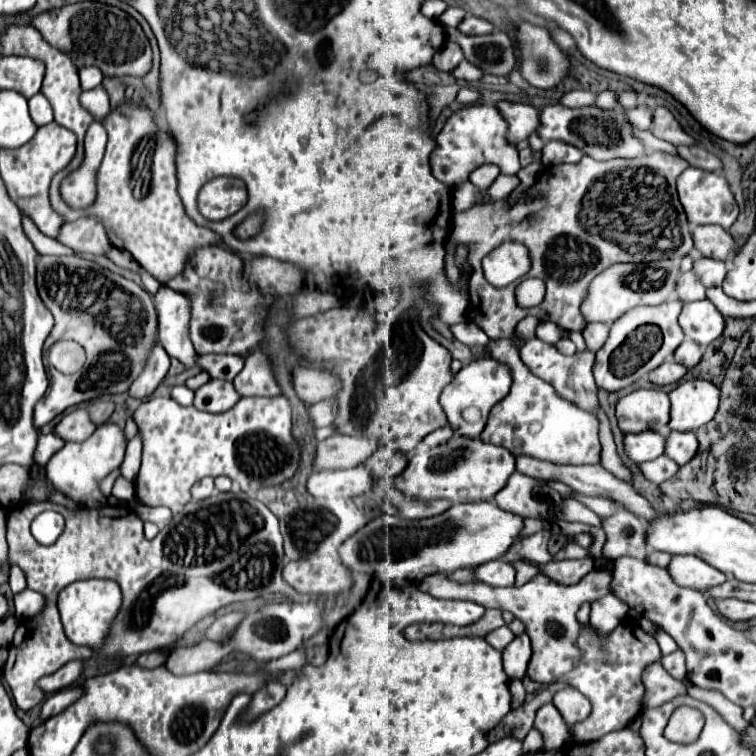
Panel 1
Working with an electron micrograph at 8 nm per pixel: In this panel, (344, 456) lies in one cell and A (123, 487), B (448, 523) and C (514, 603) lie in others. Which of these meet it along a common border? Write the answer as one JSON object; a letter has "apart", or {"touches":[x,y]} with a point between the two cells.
{"A":"apart","B":"apart","C":"apart"}

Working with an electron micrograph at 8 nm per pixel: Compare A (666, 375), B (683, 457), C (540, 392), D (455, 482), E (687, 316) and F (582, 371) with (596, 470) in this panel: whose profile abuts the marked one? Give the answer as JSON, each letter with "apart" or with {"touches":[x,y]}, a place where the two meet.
{"A":"apart","B":"apart","C":{"touches":[556,462]},"D":{"touches":[514,463]},"E":"apart","F":"apart"}

